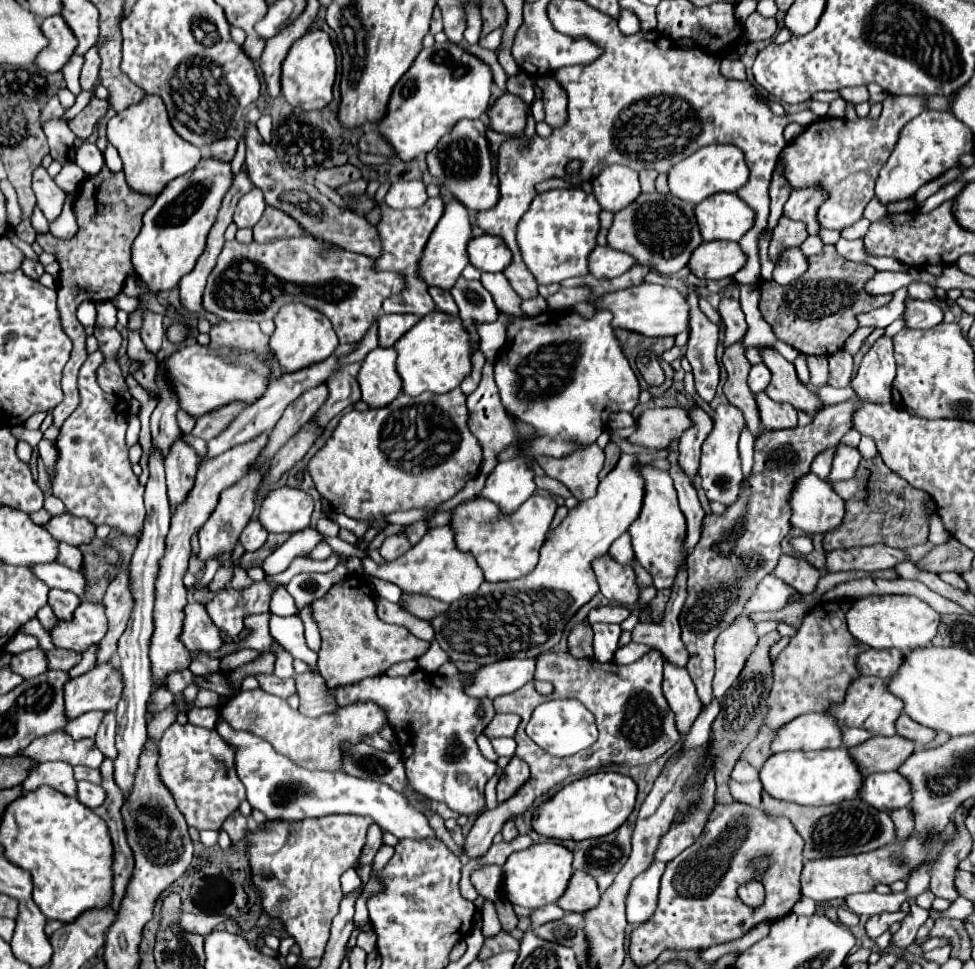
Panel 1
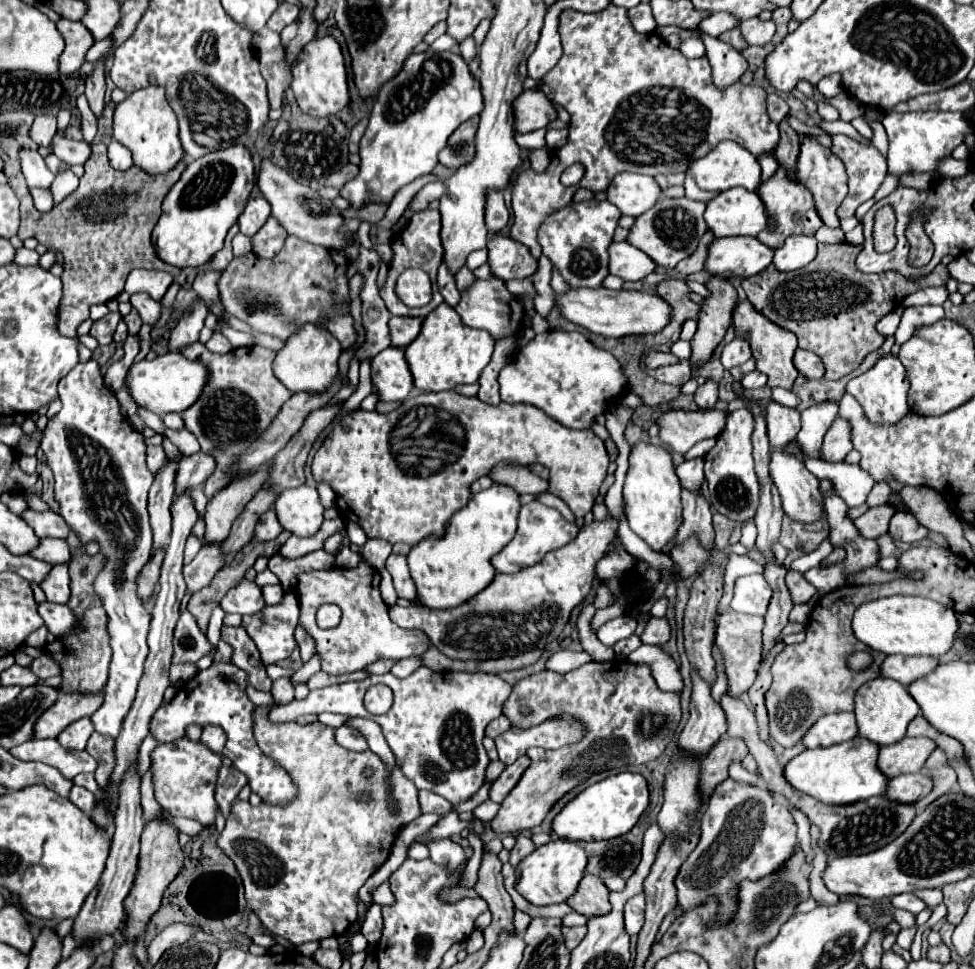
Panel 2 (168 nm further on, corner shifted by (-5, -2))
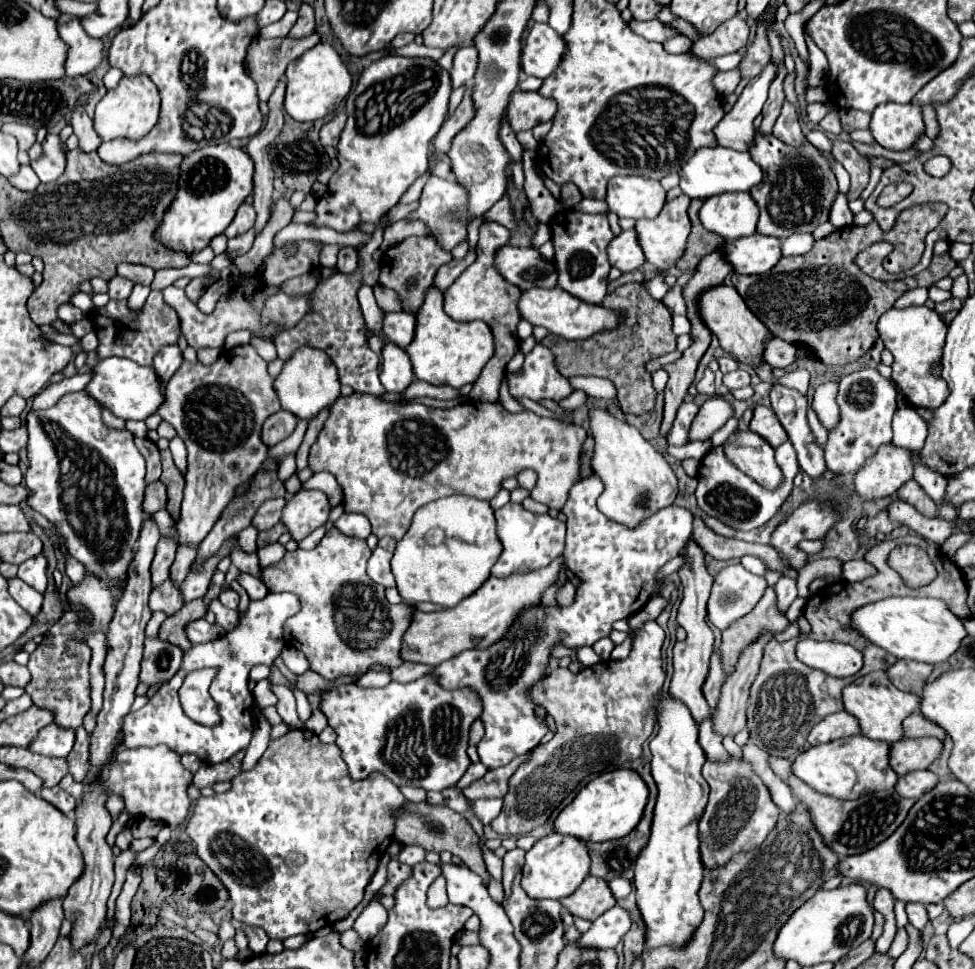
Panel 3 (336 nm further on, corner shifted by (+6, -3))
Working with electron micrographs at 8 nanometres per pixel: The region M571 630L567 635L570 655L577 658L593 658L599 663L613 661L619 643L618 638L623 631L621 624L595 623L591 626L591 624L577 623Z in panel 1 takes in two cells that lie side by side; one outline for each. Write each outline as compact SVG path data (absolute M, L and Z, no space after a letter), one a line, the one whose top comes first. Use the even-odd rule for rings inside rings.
M577 623L568 636L568 652L577 658L593 658L593 638L591 624Z
M595 623L592 626L593 659L599 663L613 661L615 651L618 647L618 638L623 631L621 624Z

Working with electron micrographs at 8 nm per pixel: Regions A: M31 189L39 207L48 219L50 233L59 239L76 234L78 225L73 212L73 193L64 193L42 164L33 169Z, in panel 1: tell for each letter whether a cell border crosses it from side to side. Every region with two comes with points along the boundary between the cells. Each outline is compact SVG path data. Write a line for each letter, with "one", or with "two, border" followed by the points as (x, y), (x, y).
A: two, border (65, 193), (61, 210), (51, 222)

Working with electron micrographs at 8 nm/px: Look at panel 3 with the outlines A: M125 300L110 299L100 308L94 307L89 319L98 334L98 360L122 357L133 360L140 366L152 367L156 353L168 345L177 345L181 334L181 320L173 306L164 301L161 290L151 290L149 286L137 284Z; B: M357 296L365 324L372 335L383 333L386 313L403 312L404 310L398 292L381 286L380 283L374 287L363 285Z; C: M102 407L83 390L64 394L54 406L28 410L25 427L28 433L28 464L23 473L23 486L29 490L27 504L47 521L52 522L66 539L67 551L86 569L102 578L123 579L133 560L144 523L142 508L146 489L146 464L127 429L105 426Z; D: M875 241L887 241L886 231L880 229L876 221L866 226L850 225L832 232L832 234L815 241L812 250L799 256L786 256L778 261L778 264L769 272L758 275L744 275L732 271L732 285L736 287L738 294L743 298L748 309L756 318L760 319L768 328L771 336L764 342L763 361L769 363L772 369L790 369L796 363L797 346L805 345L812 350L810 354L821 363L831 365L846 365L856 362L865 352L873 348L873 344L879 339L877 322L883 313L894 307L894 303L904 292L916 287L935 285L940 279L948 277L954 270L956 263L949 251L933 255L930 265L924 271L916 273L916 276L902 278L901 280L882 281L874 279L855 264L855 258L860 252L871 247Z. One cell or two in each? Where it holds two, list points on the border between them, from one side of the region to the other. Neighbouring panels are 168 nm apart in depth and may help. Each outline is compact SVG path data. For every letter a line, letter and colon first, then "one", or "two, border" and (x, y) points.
A: two, border (151, 290), (140, 309), (131, 309), (126, 303), (127, 299)
B: two, border (373, 287), (372, 293), (375, 301), (386, 312)
C: one
D: two, border (771, 336), (779, 337), (796, 346)

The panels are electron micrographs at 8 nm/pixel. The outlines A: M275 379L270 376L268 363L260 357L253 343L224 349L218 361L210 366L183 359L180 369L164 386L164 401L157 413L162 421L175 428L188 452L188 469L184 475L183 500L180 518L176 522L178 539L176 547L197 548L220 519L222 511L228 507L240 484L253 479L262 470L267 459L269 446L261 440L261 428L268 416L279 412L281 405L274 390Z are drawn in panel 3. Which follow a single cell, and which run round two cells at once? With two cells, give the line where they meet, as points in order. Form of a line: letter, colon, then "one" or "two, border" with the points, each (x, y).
A: one

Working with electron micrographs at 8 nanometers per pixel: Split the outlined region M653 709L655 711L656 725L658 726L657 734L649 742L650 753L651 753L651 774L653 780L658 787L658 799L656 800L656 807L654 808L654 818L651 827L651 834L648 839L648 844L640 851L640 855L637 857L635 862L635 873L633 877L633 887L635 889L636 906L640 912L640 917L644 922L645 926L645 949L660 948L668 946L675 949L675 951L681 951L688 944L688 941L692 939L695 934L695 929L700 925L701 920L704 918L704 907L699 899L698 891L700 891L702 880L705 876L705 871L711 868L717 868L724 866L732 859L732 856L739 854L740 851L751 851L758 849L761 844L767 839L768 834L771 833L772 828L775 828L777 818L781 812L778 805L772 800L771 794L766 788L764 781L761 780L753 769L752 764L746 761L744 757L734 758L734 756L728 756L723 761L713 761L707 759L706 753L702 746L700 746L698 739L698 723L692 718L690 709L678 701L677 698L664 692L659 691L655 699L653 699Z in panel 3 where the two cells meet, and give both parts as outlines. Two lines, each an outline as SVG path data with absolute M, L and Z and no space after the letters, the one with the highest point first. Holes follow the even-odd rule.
M659 691L653 699L657 734L649 742L651 753L651 774L658 787L658 799L648 844L640 851L635 862L633 887L636 906L645 926L645 949L668 946L681 951L695 934L695 929L704 918L704 907L699 899L702 880L706 869L699 850L699 820L708 803L710 787L702 777L701 769L707 760L706 753L698 739L698 723L692 718L690 709L677 698Z
M728 756L723 761L705 760L701 774L710 787L708 803L699 820L702 863L706 869L724 866L740 851L758 849L775 828L781 812L771 794L744 757Z

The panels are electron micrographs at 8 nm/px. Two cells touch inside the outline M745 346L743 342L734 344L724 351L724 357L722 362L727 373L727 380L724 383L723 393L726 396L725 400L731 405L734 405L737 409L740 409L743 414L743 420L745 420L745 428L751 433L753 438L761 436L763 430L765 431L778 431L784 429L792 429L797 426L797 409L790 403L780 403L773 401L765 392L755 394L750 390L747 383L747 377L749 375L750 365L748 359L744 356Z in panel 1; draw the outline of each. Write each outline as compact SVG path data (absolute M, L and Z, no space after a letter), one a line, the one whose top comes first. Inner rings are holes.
M741 341L724 351L722 362L728 376L726 383L724 383L723 393L727 402L742 411L745 428L748 429L751 436L758 438L763 431L761 419L755 393L750 390L747 383L747 377L753 365L750 365L744 356L744 348Z
M765 392L755 394L755 397L762 430L778 431L797 426L797 409L790 403L773 401Z

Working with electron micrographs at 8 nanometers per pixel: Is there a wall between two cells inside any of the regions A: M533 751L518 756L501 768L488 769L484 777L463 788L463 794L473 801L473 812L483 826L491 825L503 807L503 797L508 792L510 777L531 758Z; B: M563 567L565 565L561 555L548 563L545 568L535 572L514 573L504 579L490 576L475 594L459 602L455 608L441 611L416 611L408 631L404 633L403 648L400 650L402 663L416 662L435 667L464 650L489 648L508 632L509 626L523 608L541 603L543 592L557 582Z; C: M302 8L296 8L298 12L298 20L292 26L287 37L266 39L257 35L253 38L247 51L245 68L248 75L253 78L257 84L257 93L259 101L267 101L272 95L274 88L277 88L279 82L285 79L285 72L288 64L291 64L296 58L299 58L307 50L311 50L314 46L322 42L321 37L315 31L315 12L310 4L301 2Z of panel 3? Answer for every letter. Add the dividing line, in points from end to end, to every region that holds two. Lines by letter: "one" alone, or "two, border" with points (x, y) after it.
A: two, border (502, 799), (491, 797), (479, 798), (473, 801)
B: one
C: two, border (314, 30), (304, 37), (287, 37)

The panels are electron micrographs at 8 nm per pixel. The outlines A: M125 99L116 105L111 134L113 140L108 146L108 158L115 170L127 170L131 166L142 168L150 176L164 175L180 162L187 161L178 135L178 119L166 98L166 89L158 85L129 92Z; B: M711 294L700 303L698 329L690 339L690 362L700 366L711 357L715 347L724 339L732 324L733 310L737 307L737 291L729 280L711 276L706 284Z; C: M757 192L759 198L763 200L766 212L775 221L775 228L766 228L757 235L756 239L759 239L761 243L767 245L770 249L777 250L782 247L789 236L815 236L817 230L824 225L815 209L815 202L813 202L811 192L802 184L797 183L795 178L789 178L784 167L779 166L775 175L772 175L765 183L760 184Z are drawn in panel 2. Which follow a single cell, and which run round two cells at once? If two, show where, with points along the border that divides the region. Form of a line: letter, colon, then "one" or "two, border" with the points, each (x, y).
A: two, border (113, 139), (120, 142), (130, 152), (134, 165)
B: one
C: one

